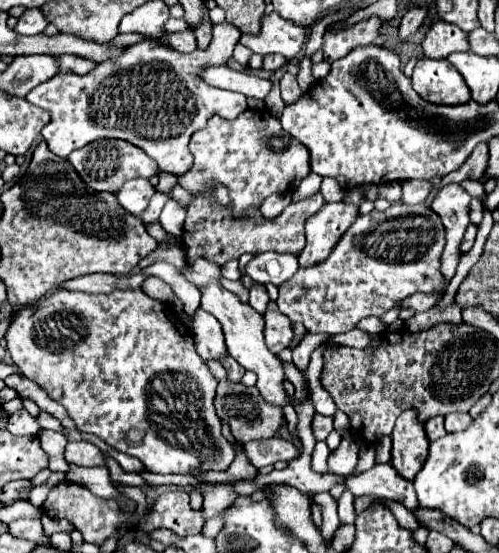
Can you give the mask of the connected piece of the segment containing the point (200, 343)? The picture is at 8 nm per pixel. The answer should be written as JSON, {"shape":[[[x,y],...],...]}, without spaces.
{"shape":[[[198,309],[194,315],[194,323],[190,327],[190,335],[196,343],[196,351],[204,361],[222,361],[228,351],[224,345],[224,335],[218,319],[204,309]]]}

